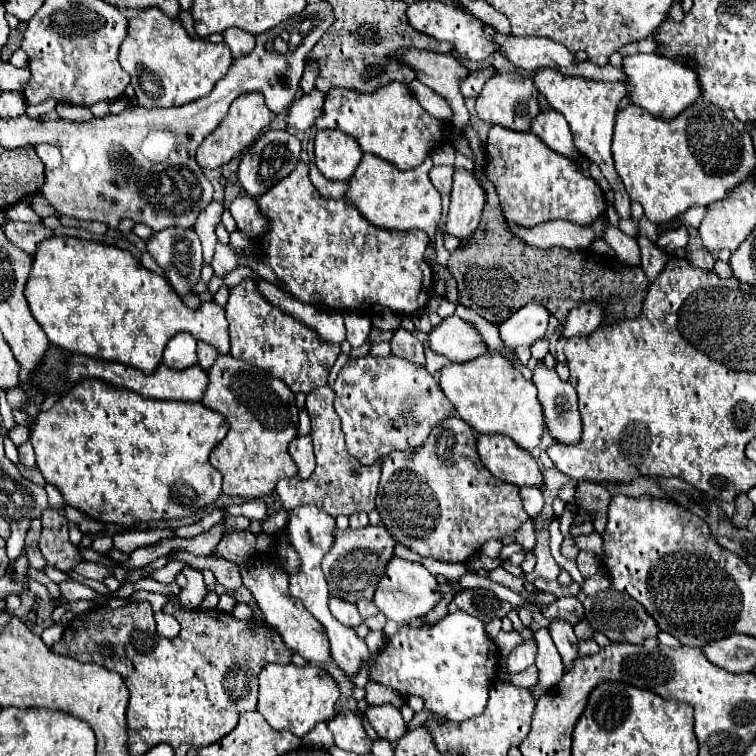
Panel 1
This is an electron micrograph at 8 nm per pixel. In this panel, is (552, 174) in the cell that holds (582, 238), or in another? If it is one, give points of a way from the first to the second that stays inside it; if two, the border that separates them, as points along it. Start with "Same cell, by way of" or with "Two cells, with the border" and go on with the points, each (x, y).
Two cells, with the border (504, 217), (529, 228), (556, 219), (573, 221), (582, 227), (591, 228), (597, 220), (605, 216)

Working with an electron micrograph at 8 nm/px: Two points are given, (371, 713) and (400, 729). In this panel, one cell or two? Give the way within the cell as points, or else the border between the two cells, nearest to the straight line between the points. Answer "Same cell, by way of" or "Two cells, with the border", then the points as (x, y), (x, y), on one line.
Same cell, by way of (396, 723)

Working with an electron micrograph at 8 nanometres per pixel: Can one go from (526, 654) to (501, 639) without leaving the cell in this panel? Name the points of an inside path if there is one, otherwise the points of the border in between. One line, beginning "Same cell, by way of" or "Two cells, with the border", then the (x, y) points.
Two cells, with the border (507, 658), (508, 655), (512, 652), (512, 649), (514, 649), (514, 647), (516, 646), (516, 644), (520, 644), (525, 640)

